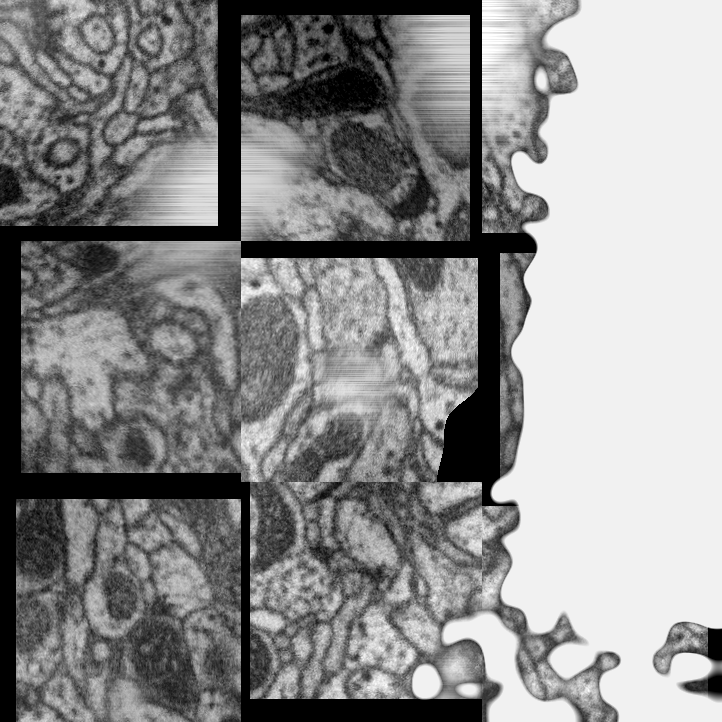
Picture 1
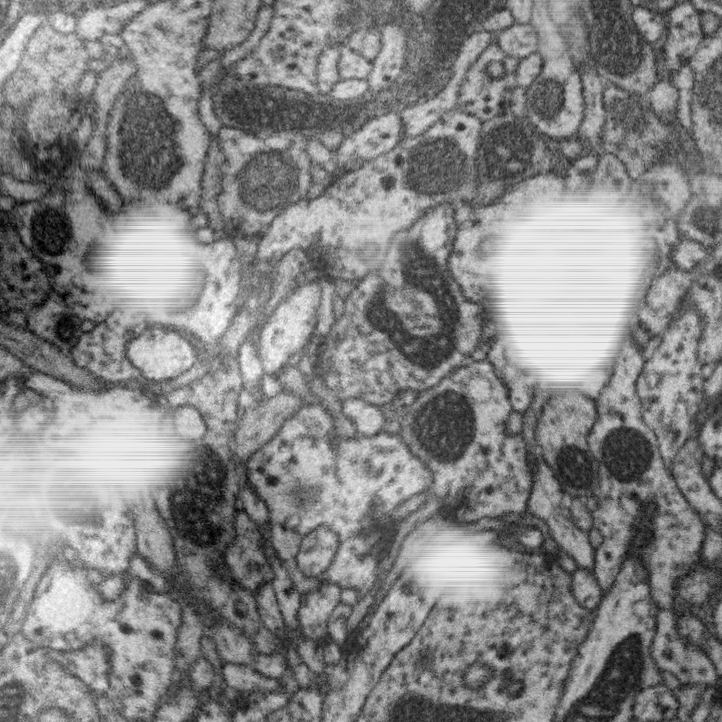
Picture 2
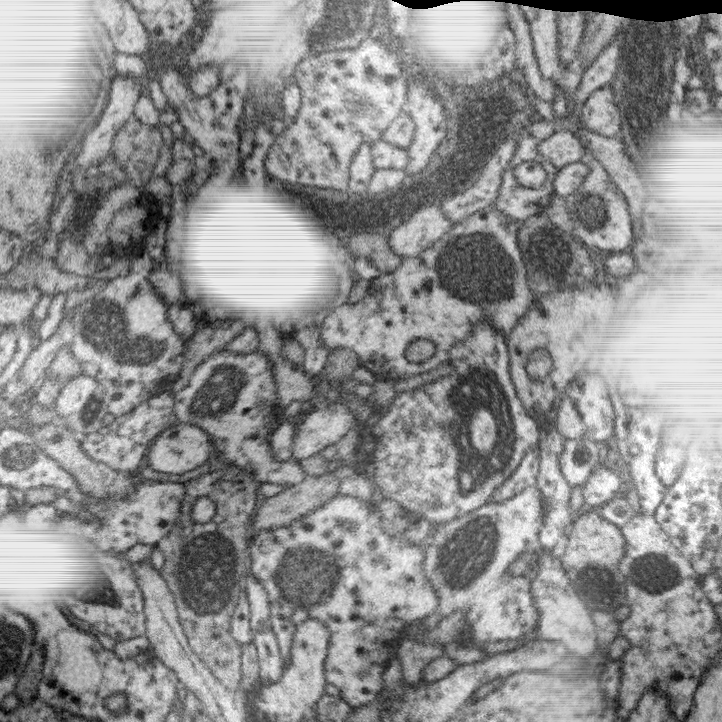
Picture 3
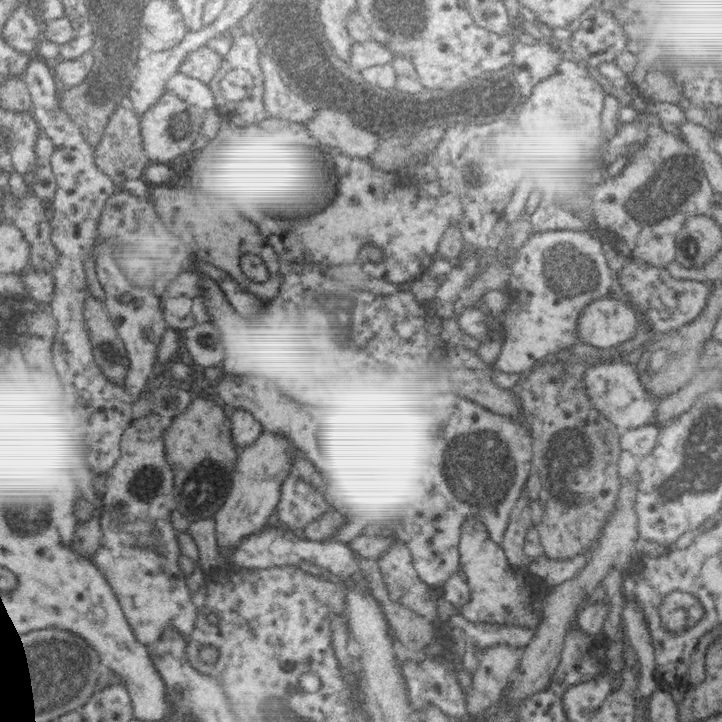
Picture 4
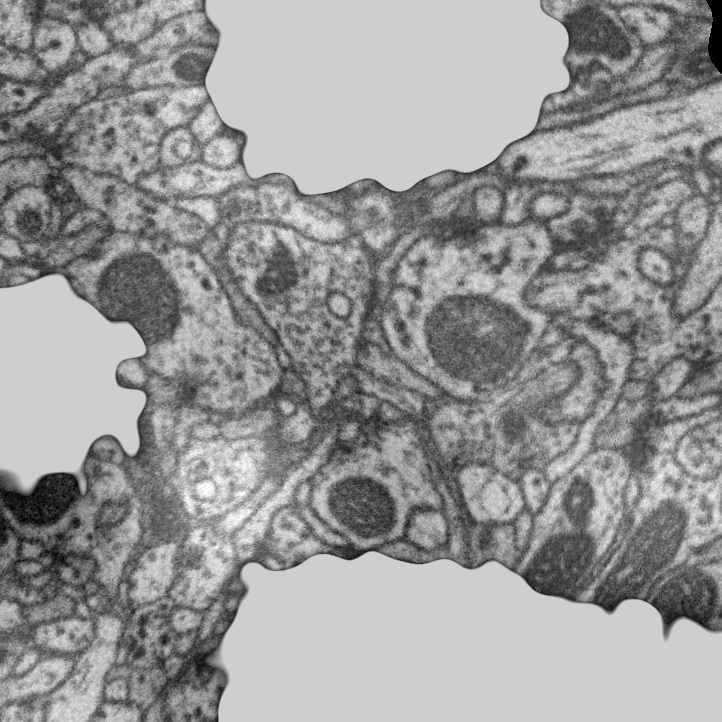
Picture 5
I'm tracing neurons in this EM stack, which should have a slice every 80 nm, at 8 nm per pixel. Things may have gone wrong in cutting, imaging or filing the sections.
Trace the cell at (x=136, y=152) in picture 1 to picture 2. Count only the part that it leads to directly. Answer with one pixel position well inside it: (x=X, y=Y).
(x=242, y=679)

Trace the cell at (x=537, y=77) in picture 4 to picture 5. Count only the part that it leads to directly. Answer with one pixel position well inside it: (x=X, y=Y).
(x=151, y=580)

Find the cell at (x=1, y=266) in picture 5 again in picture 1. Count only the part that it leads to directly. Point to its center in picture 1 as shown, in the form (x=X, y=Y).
(x=153, y=533)

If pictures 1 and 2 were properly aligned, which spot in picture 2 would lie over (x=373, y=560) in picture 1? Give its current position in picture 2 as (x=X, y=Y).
(x=283, y=357)

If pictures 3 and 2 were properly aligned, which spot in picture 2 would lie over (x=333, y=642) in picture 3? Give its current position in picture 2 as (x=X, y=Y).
(x=340, y=545)

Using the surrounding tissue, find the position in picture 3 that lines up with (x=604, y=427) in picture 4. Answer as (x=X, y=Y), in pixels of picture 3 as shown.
(x=177, y=541)

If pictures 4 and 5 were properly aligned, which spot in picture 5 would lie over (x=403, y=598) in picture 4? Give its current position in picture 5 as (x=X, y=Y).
(x=558, y=199)

